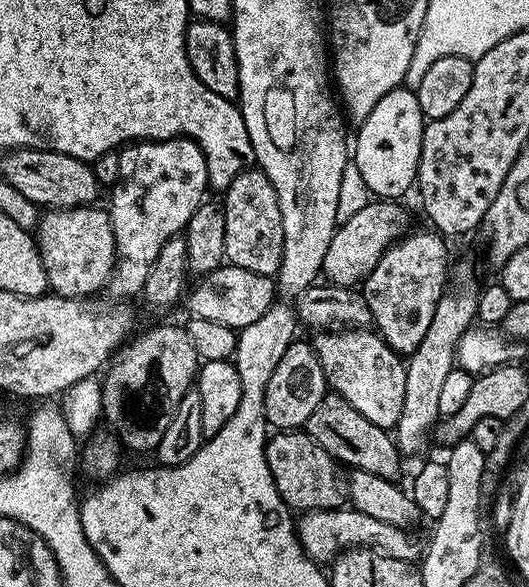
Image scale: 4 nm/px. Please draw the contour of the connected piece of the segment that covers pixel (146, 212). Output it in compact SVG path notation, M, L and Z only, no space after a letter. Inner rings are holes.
M170 137L168 141L143 143L139 147L131 181L124 180L112 192L116 193L109 204L115 232L115 270L111 272L109 290L115 299L138 298L142 294L153 259L157 259L170 237L180 236L186 230L187 220L209 193L207 156L190 137Z

